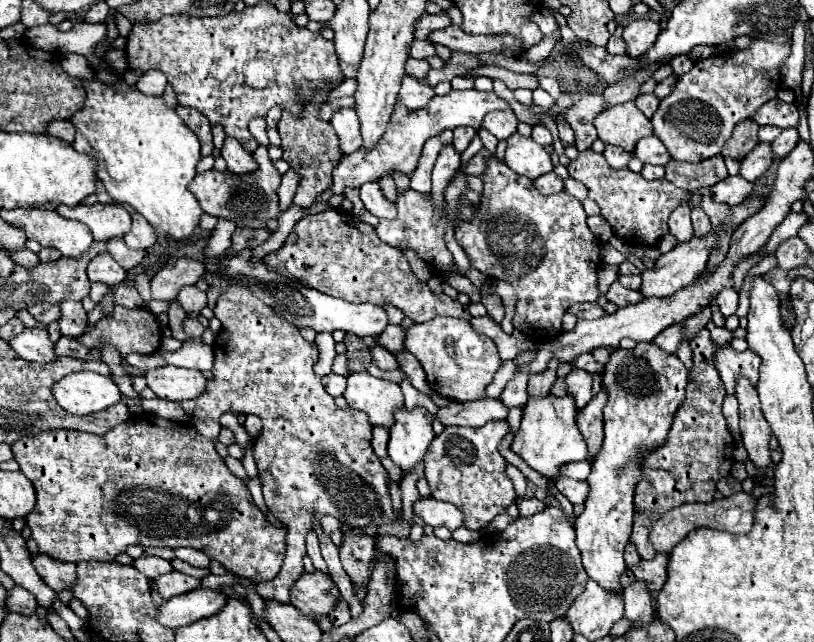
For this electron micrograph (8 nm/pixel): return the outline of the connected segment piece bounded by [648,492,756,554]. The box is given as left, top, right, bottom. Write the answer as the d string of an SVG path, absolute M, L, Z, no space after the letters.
M738 492L734 496L722 498L722 500L714 500L708 504L682 504L680 508L672 508L666 514L662 514L658 518L658 522L652 526L650 532L650 544L654 546L656 552L666 552L670 554L672 548L686 538L692 530L696 528L716 528L716 530L726 530L732 534L746 534L752 528L752 520L754 520L754 506L756 506L756 498L752 498L748 492Z

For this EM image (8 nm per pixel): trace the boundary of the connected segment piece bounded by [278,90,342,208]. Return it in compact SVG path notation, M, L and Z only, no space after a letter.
M320 90L316 96L312 96L304 112L300 116L292 116L288 112L282 112L282 118L278 122L278 132L282 138L282 150L284 150L284 160L292 164L292 168L300 174L300 186L294 196L294 204L302 208L310 208L316 200L318 194L328 190L332 186L332 170L338 166L342 152L340 152L340 140L334 132L334 128L328 122L318 120L318 110L322 102L326 100L326 90Z

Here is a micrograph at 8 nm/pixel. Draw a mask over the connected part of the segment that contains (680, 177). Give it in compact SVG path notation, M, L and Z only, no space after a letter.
M712 156L708 160L702 162L676 162L670 160L666 164L666 178L682 188L682 190L698 190L698 188L708 188L714 186L716 182L724 180L728 176L726 166L724 166L724 158Z

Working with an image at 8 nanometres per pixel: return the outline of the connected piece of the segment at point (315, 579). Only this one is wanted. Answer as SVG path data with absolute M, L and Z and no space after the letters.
M314 570L312 574L302 574L300 580L292 586L292 604L302 610L308 618L316 620L318 616L326 616L330 608L340 598L336 584L322 572Z

